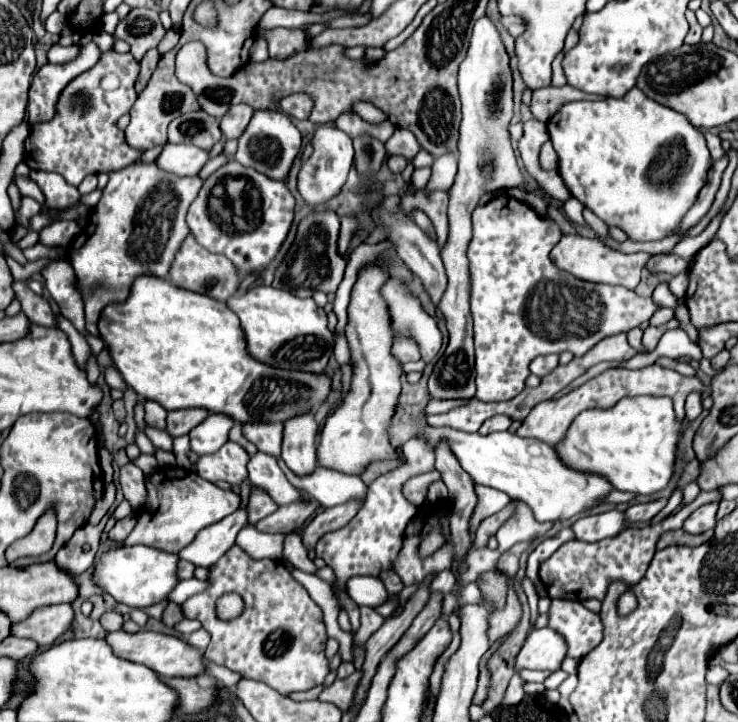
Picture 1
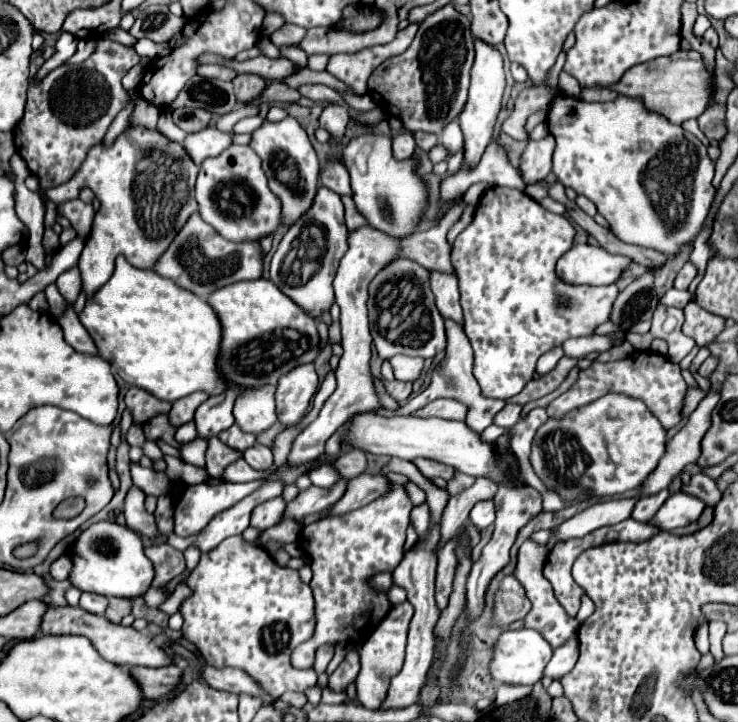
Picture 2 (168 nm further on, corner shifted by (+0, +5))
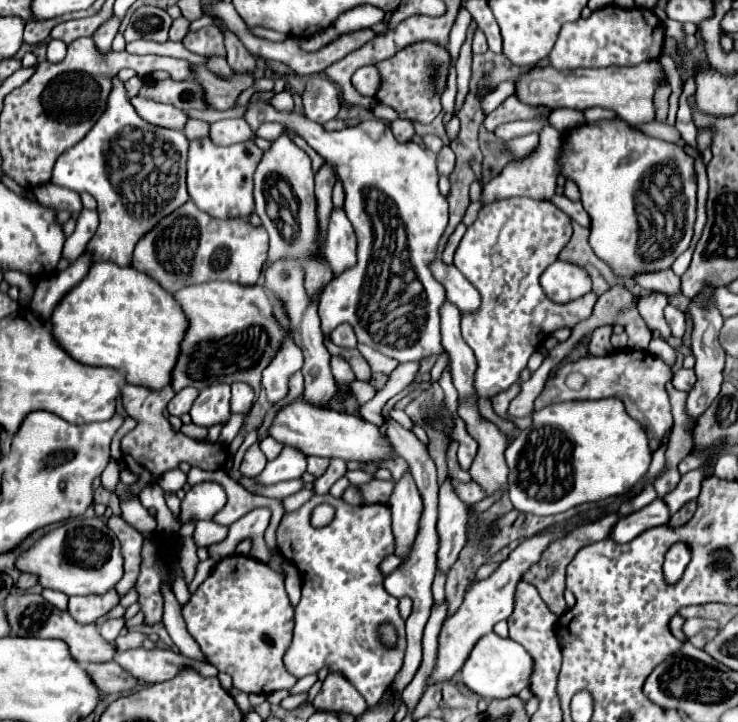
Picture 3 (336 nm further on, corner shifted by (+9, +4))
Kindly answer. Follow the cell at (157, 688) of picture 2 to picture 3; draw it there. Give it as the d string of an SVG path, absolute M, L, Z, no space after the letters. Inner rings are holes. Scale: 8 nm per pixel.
M116 661L110 663L88 663L84 665L84 669L90 673L92 681L96 683L96 687L100 691L108 693L124 693L124 691L132 691L140 685L140 681L132 679L132 675L128 675L128 671L124 671Z

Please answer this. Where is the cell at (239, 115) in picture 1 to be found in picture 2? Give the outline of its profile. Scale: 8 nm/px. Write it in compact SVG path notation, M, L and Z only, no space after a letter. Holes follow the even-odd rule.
M237 74L233 78L233 84L235 84L235 96L241 104L255 100L261 94L261 90L267 86L265 78L257 74Z

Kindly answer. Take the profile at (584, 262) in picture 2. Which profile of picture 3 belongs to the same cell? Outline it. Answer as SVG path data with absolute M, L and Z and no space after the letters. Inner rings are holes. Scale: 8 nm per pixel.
M558 259L542 273L540 285L552 301L566 303L588 293L592 289L592 279L584 267Z

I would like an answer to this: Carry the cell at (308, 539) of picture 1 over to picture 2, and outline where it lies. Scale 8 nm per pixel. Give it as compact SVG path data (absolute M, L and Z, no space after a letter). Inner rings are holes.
M363 472L357 478L349 480L345 496L333 506L331 514L337 516L337 514L343 514L343 512L351 512L351 510L357 510L361 506L367 506L369 502L373 502L373 500L381 498L383 494L387 494L389 486L391 484L385 476Z

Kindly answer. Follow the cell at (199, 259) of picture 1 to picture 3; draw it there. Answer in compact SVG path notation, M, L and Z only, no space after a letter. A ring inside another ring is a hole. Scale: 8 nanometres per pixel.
M188 201L172 215L162 219L150 233L146 233L138 241L134 249L132 267L156 279L168 293L176 293L182 287L200 285L208 281L232 281L232 283L254 285L260 277L266 259L268 259L268 233L264 227L254 227L246 219L226 219L226 221L214 219L204 211L200 211L192 201Z

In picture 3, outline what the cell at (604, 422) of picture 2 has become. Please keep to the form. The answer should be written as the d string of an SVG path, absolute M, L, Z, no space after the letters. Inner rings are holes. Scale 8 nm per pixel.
M616 397L600 401L572 401L548 405L532 415L532 425L522 429L518 439L506 449L510 467L510 501L516 509L532 515L556 515L584 503L598 503L610 497L620 497L646 475L652 449L640 421L632 419L624 403Z

